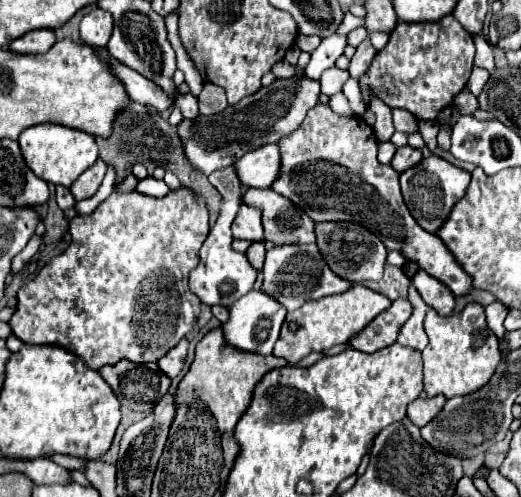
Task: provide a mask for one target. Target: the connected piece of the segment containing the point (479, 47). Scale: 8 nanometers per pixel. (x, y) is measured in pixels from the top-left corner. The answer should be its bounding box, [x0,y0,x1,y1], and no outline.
[474,33,494,71]

